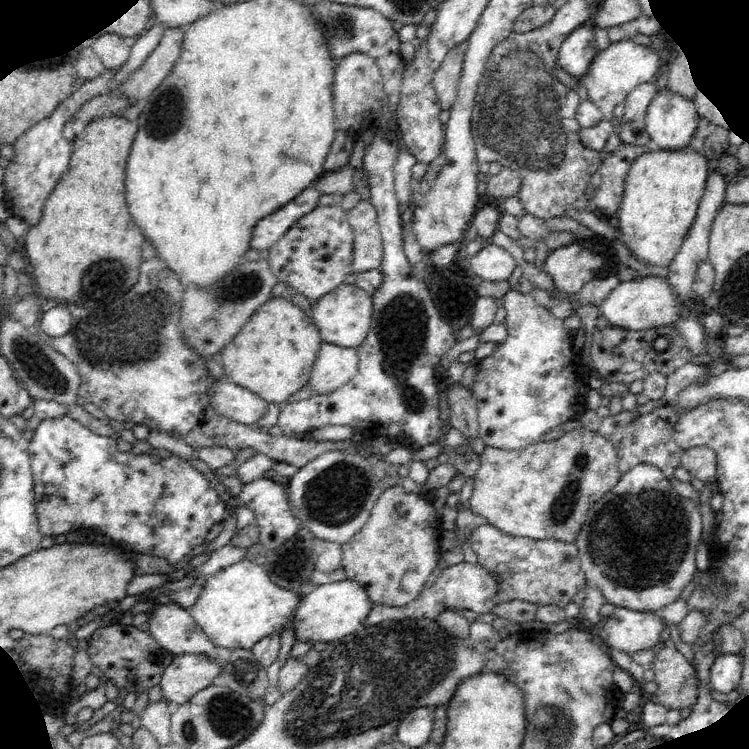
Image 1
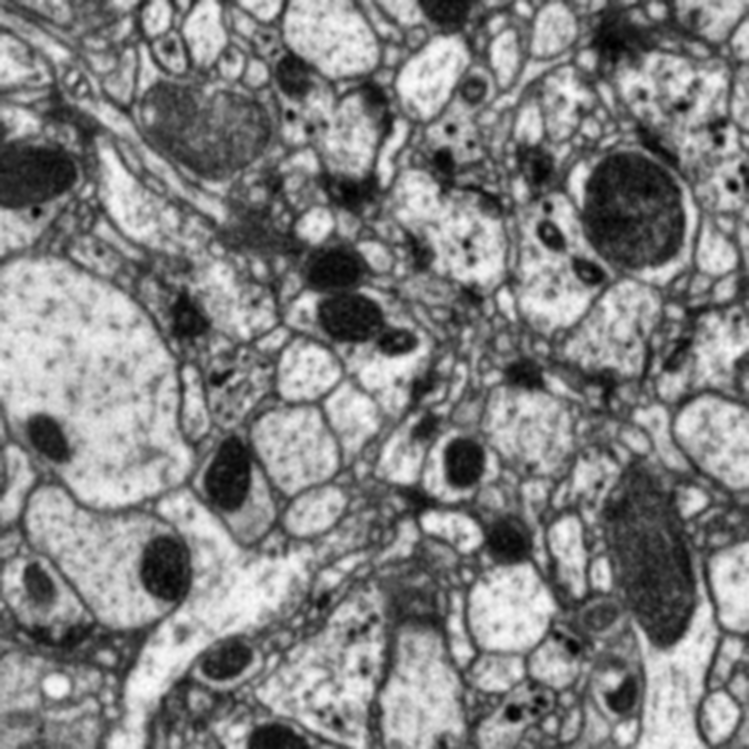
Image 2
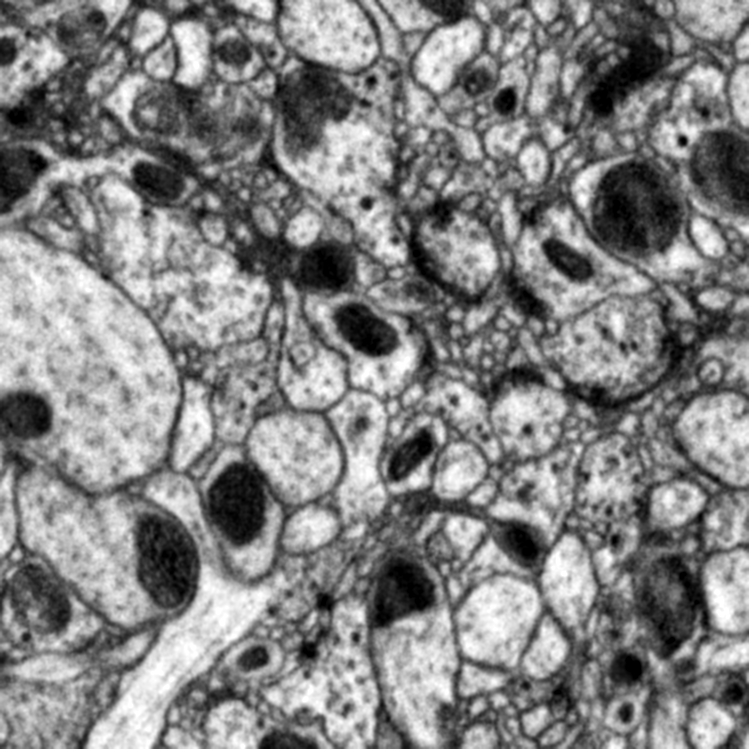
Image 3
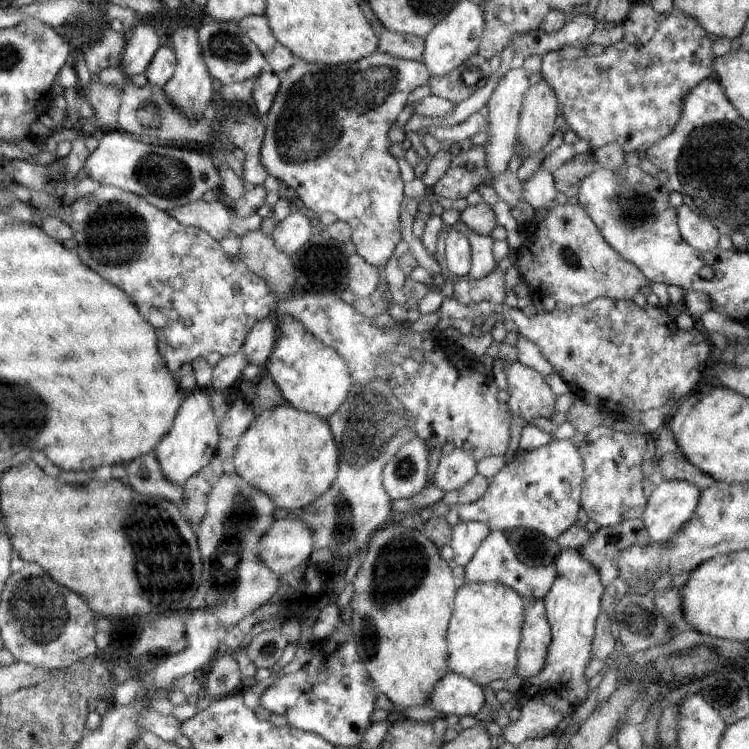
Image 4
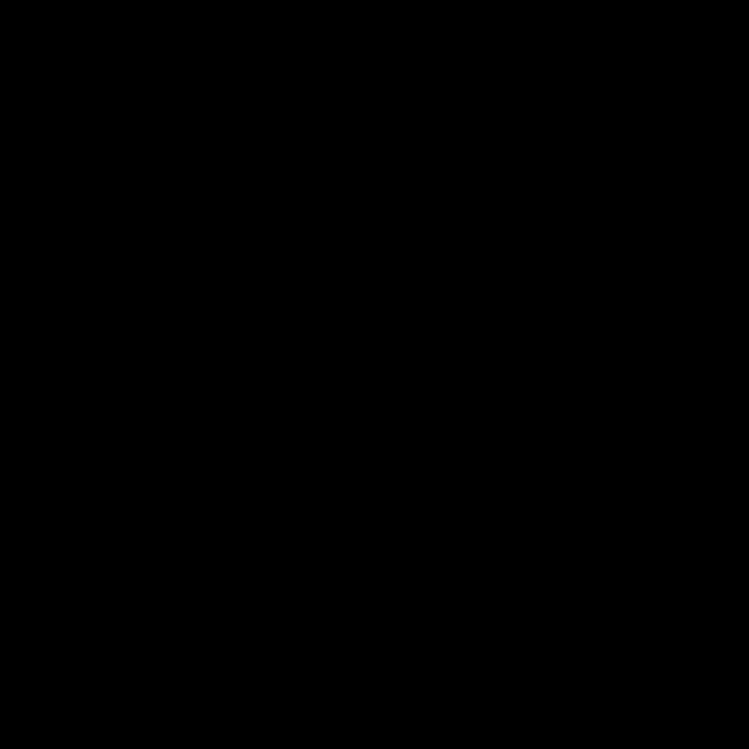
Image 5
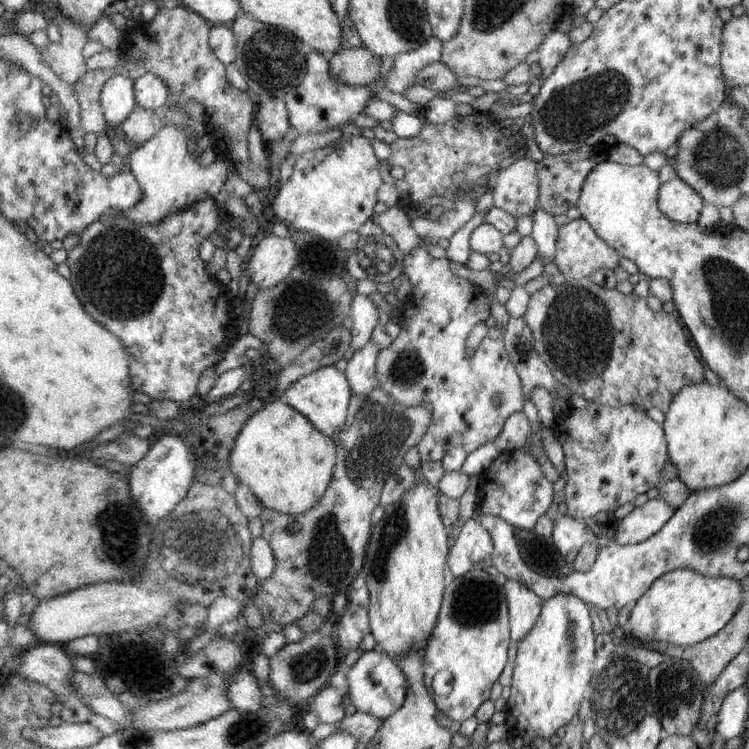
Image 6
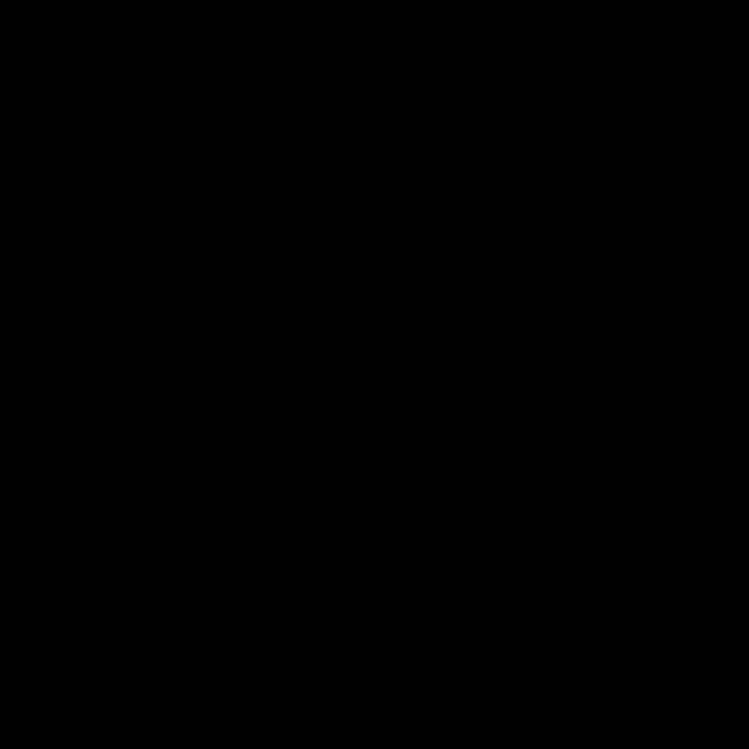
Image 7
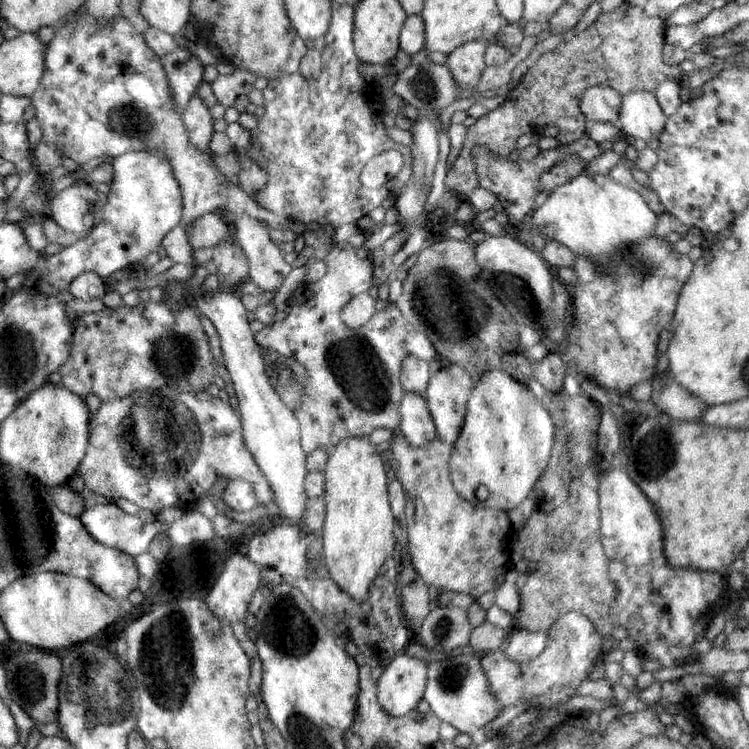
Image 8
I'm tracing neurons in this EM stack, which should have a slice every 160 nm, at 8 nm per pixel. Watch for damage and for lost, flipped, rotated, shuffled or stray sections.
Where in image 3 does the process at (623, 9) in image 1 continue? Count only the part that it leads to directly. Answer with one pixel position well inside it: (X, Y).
(152, 25)

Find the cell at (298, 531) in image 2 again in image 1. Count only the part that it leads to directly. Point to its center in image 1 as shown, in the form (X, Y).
(233, 403)

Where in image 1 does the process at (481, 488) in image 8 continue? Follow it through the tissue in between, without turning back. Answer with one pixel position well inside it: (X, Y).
(273, 356)

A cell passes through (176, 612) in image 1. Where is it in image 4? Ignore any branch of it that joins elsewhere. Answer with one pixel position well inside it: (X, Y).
(455, 696)

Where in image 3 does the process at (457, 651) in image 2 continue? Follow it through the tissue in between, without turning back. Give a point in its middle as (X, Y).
(490, 558)

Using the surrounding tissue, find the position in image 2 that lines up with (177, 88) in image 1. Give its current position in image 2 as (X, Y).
(38, 433)

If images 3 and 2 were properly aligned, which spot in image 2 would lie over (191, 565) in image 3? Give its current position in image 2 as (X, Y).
(187, 561)

